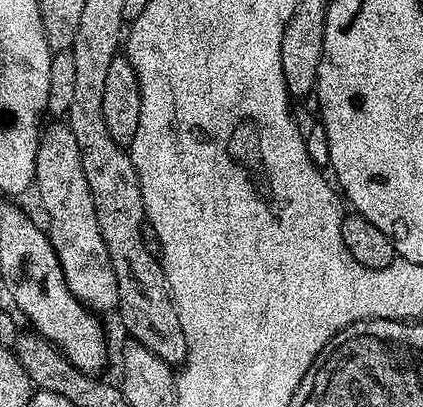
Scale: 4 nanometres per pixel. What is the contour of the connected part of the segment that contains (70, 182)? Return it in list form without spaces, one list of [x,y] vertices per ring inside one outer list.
[[[54,120],[49,126],[50,123],[41,131],[34,169],[38,198],[48,218],[46,231],[60,260],[69,290],[83,305],[104,314],[104,311],[113,311],[118,305],[118,285],[107,244],[96,220],[96,204],[92,204],[92,192],[84,177],[80,144],[76,144],[76,135],[65,121]]]

